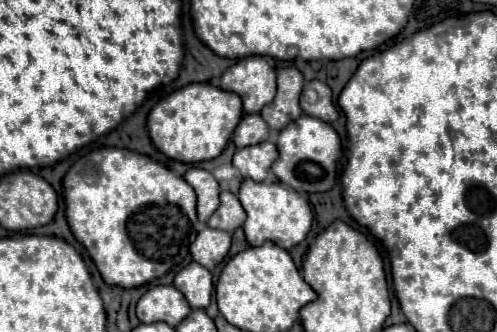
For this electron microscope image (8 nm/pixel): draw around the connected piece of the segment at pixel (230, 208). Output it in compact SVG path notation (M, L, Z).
M221 191L221 203L219 203L217 211L211 215L211 219L207 221L207 225L233 233L237 227L243 225L243 221L245 221L245 211L243 211L239 199L229 191Z

